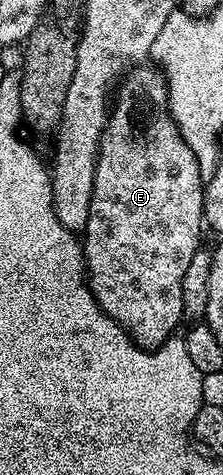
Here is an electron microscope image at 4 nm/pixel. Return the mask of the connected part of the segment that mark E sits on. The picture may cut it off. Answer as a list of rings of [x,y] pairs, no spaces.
[[[141,64],[138,70],[130,69],[124,75],[123,81],[116,87],[115,97],[111,102],[109,118],[105,122],[105,130],[101,133],[101,144],[97,148],[97,163],[95,164],[95,180],[91,192],[91,204],[89,205],[89,219],[83,231],[83,253],[85,256],[85,268],[88,271],[87,285],[95,296],[99,308],[111,320],[115,320],[129,334],[130,338],[138,346],[156,348],[162,346],[166,339],[174,337],[176,328],[185,318],[183,308],[183,276],[191,265],[191,259],[195,252],[202,249],[201,230],[205,221],[203,212],[203,200],[205,199],[205,182],[200,174],[199,164],[192,154],[191,148],[185,143],[180,134],[180,128],[169,110],[169,87],[167,79],[160,69],[149,64]]]

